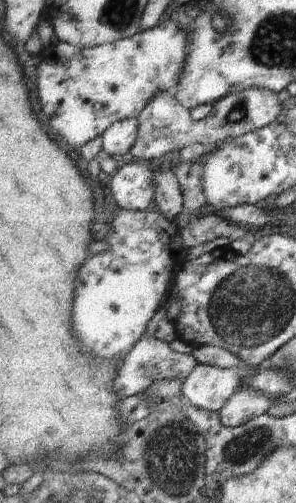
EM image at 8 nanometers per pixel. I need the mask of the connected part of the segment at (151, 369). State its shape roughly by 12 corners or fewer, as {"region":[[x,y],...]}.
{"region":[[144,334],[125,357],[115,390],[125,398],[160,380],[184,381],[200,363]]}

